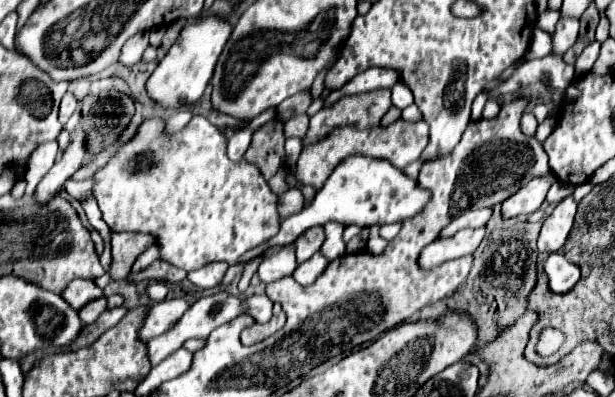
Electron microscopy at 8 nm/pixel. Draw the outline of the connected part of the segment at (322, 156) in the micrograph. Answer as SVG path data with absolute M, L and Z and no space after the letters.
M397 119L389 127L377 125L373 133L353 133L353 129L341 129L341 133L333 133L333 137L325 137L325 141L319 141L317 145L309 145L309 149L303 149L295 167L295 175L287 175L289 185L295 187L295 179L299 179L303 185L311 185L315 189L321 189L325 179L331 175L331 171L347 157L351 155L365 155L373 159L389 161L393 167L403 169L405 165L417 161L427 147L429 141L429 125L425 121L407 123L403 119Z

